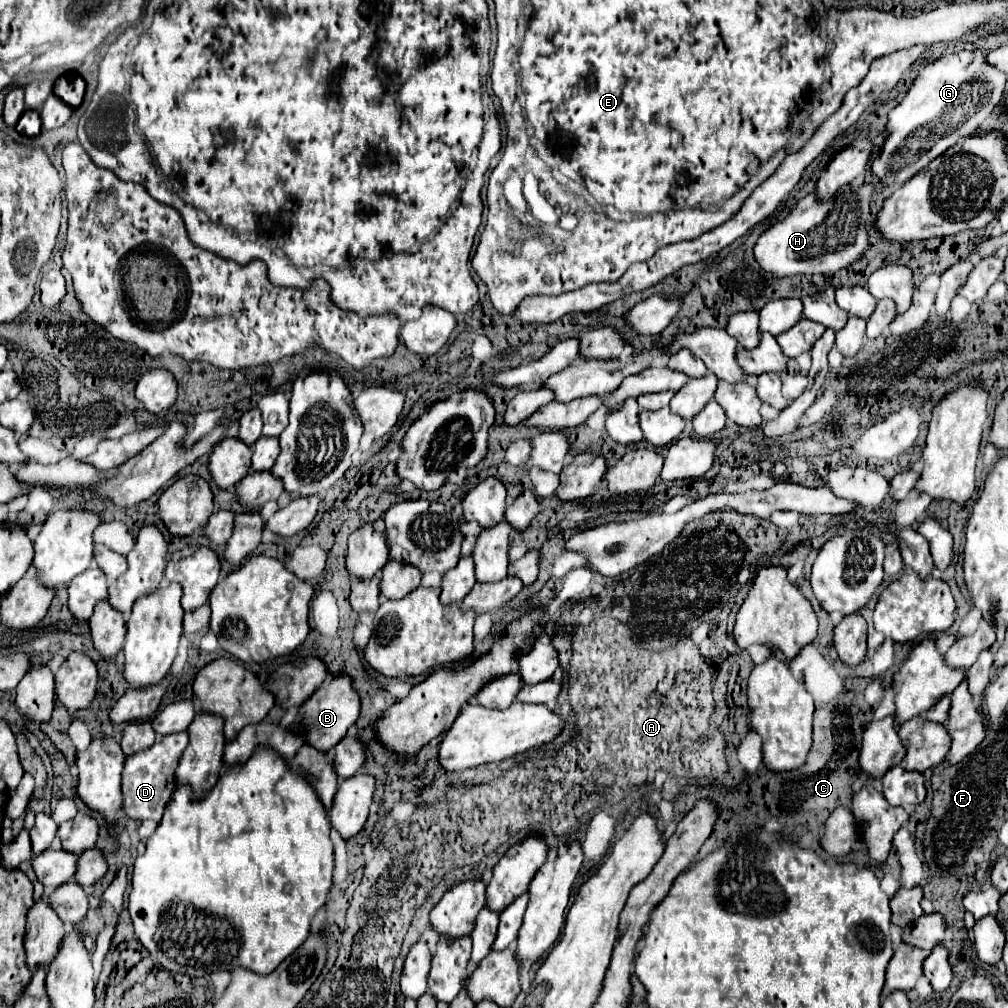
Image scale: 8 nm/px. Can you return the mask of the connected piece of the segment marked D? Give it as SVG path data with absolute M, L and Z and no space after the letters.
M182 731L182 733L158 737L158 741L150 749L126 757L124 771L122 771L122 793L124 793L124 811L128 817L140 819L140 821L142 819L154 819L154 821L162 819L164 807L168 805L176 789L174 771L178 767L180 755L186 749L186 745L188 745L188 733Z

